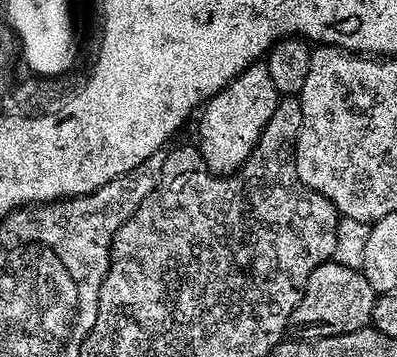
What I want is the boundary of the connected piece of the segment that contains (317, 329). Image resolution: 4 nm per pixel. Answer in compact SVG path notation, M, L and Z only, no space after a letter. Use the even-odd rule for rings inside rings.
M329 260L312 275L304 287L304 295L290 316L290 325L303 341L315 341L328 335L344 335L348 331L360 331L370 325L375 291L363 273L352 267L344 267L336 260Z

